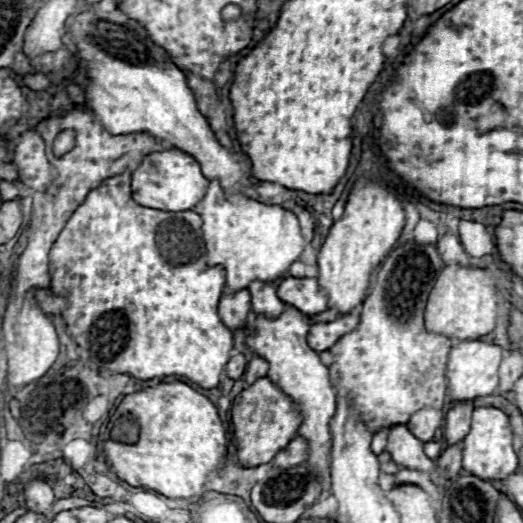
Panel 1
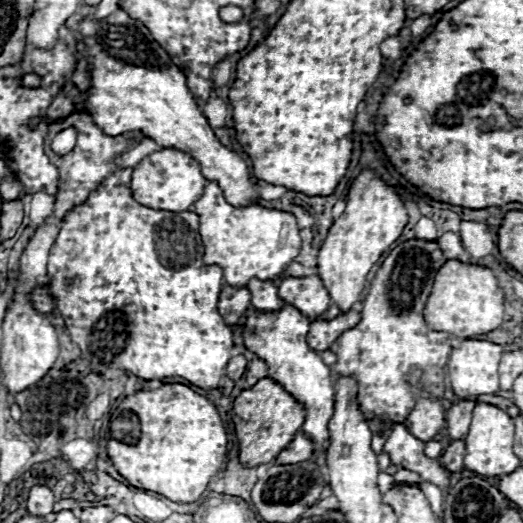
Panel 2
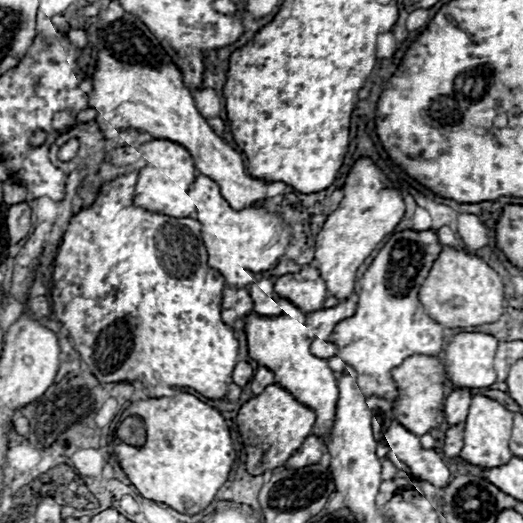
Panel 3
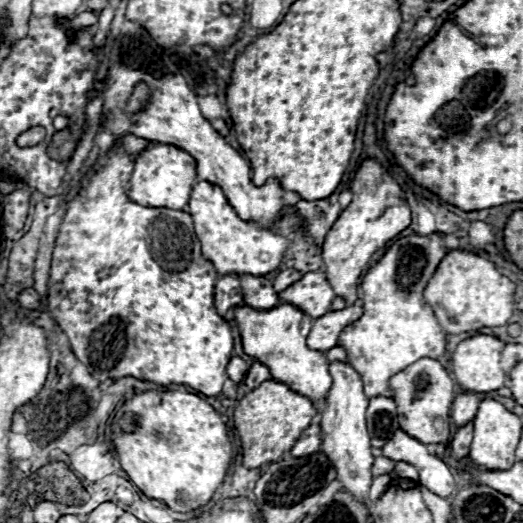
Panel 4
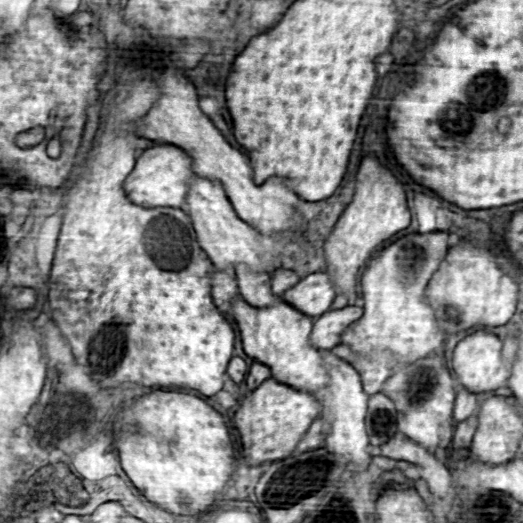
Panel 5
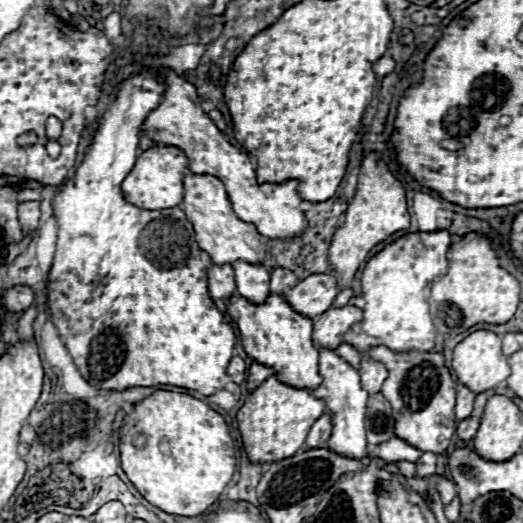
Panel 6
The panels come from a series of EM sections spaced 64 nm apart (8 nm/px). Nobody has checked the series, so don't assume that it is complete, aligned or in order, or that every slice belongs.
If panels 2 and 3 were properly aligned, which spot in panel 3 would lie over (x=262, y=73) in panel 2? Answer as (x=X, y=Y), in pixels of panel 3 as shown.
(x=257, y=66)

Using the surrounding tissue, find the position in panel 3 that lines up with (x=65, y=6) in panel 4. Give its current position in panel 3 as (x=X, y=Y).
(x=60, y=0)

